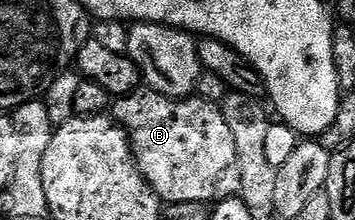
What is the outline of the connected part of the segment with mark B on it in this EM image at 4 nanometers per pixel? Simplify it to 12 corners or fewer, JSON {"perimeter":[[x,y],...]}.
{"perimeter":[[138,88],[112,103],[162,203],[238,189],[220,105]]}

